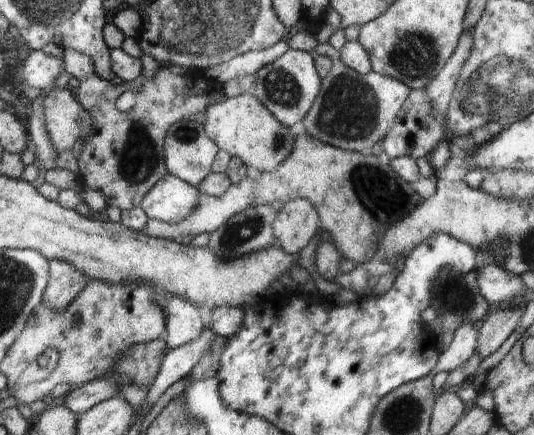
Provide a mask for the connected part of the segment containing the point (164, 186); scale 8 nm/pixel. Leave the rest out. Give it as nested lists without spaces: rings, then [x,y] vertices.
[[[167,172],[157,186],[145,196],[140,207],[149,219],[174,225],[183,222],[199,202],[199,188]]]

